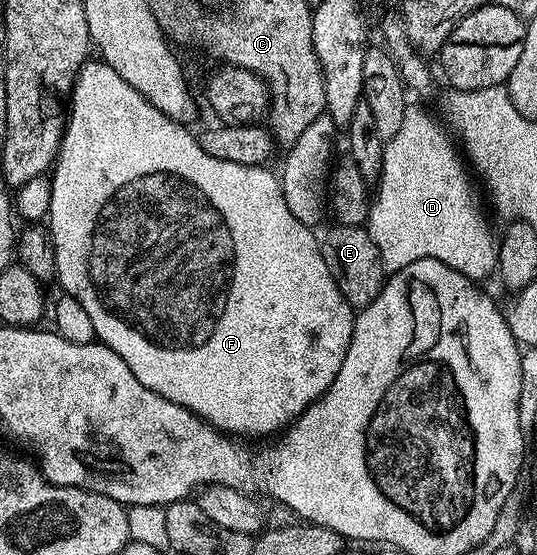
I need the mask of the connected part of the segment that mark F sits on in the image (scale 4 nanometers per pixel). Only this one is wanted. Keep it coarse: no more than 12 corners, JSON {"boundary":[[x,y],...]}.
{"boundary":[[111,65],[71,88],[56,282],[147,389],[288,427],[353,336],[268,166]]}

